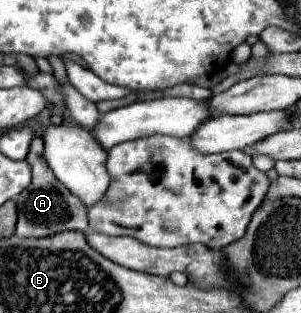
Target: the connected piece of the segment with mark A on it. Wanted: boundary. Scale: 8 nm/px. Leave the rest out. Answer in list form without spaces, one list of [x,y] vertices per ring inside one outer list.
[[[39,136],[33,138],[29,154],[27,154],[27,164],[31,166],[33,180],[31,184],[19,194],[17,198],[17,234],[25,238],[41,238],[45,234],[57,234],[61,230],[81,230],[87,232],[87,208],[85,204],[73,196],[61,182],[55,178],[55,174],[49,170],[47,162],[43,160],[43,142]]]

